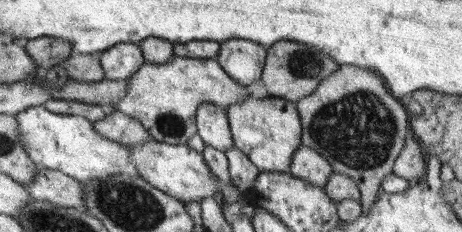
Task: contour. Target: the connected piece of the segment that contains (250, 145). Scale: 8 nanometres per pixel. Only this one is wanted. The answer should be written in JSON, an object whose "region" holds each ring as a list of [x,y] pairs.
{"region":[[[245,98],[239,104],[225,108],[231,138],[237,150],[241,150],[261,172],[289,174],[293,152],[301,146],[301,118],[297,104],[283,98]]]}

